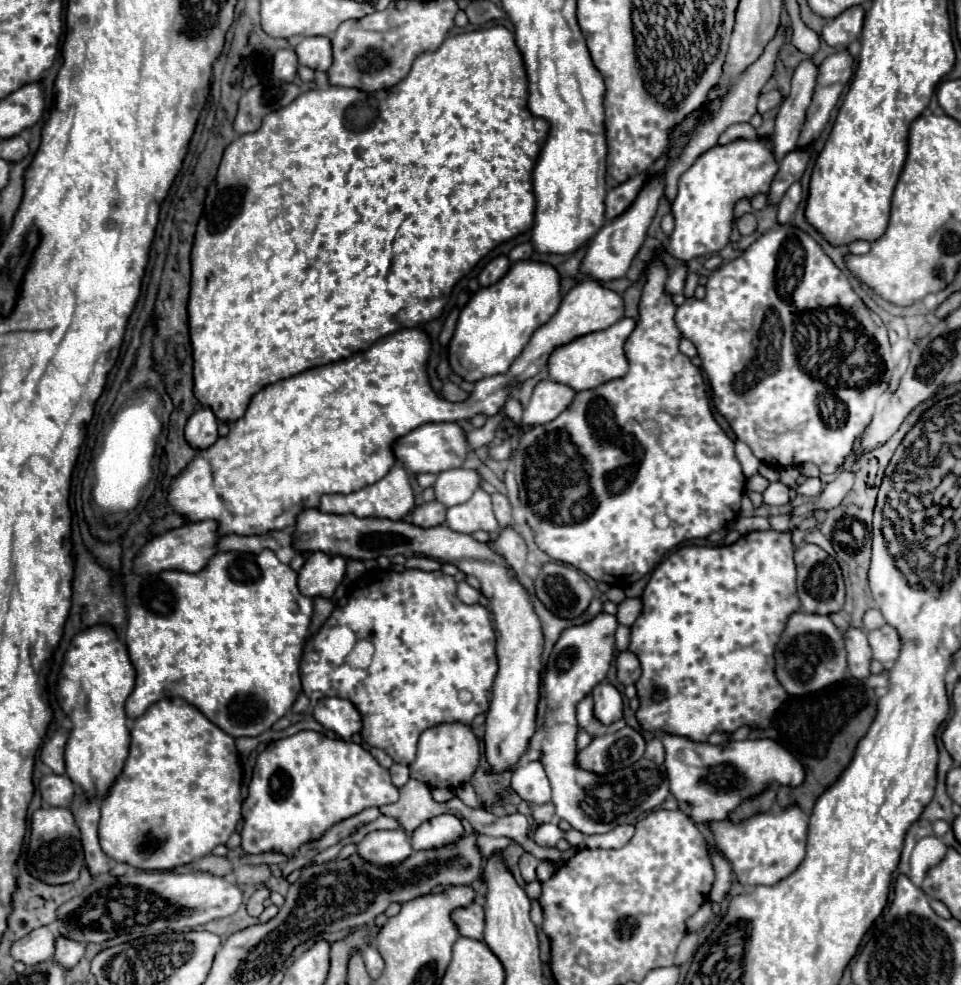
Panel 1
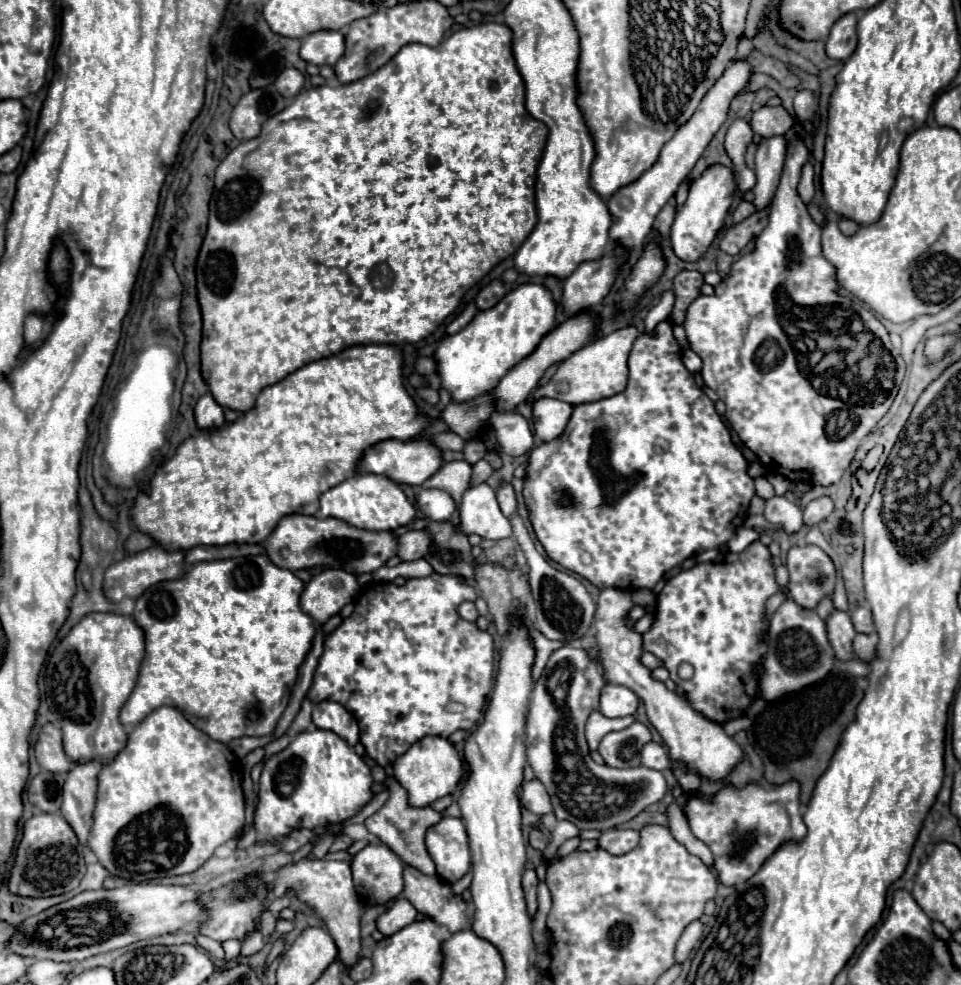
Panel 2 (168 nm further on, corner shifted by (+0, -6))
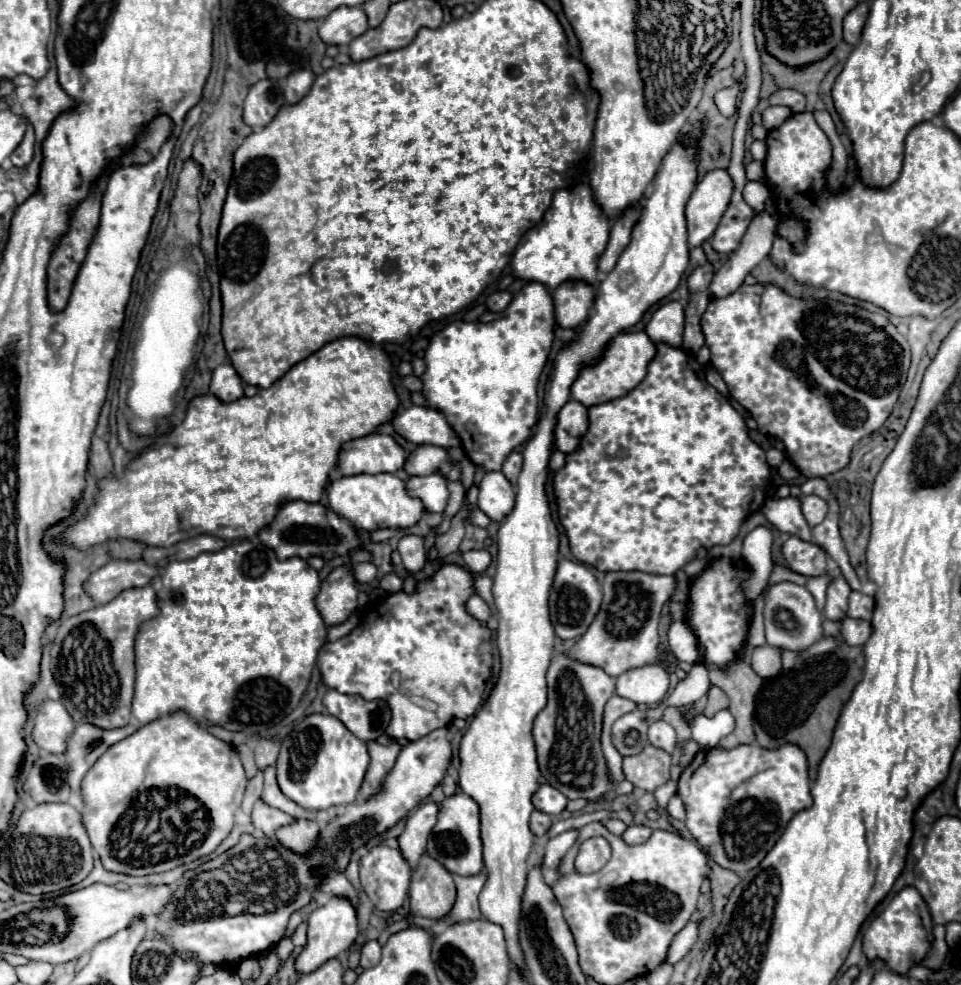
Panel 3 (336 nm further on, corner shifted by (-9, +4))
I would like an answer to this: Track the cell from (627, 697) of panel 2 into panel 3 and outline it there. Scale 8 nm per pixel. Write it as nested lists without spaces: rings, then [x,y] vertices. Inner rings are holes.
[[[663,658],[643,668],[631,668],[617,678],[617,694],[635,704],[659,704],[671,686],[671,672],[663,666]]]

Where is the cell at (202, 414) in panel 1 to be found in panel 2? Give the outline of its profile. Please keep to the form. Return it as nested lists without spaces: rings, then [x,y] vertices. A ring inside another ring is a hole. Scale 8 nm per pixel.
[[[210,394],[202,396],[194,408],[194,420],[200,430],[212,430],[224,424],[224,410],[214,402]]]

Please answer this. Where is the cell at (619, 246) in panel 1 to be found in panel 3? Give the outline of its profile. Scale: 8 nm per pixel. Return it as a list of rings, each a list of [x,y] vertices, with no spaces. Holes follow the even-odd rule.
[[[573,280],[555,288],[551,296],[555,306],[555,322],[561,328],[577,328],[589,316],[595,290],[585,282]]]

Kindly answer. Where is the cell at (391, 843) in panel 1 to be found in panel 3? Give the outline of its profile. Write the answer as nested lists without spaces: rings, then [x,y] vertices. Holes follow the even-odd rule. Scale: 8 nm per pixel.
[[[377,846],[359,862],[361,886],[377,910],[395,912],[407,898],[411,868],[399,850]]]

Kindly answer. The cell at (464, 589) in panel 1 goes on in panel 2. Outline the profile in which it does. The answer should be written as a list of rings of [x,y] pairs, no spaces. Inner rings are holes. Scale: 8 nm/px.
[[[462,602],[462,606],[458,606],[458,614],[470,622],[476,622],[476,618],[478,618],[478,610],[476,610],[474,602]]]

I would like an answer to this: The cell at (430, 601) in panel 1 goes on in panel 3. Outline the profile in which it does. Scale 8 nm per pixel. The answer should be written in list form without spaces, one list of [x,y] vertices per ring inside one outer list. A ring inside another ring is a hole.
[[[443,564],[431,580],[419,582],[413,594],[397,592],[389,594],[385,600],[375,600],[349,636],[327,642],[319,650],[317,666],[323,674],[323,684],[343,694],[363,696],[365,700],[387,700],[393,714],[387,734],[393,738],[419,740],[437,728],[445,728],[453,718],[471,718],[483,702],[485,680],[493,664],[491,630],[483,628],[481,622],[465,610],[465,602],[471,594],[473,576],[461,566]],[[393,670],[401,672],[401,680],[400,676],[391,676]]]

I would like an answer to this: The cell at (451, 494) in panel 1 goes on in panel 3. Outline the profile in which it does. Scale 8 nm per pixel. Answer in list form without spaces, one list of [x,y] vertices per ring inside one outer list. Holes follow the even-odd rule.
[[[439,474],[411,476],[405,484],[407,484],[407,492],[411,492],[411,496],[417,496],[423,502],[425,510],[429,510],[429,512],[445,510],[449,490],[447,490],[445,478],[441,478]]]

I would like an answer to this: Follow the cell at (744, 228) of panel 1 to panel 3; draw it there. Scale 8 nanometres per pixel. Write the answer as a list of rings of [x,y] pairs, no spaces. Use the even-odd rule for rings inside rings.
[[[747,182],[743,188],[743,198],[755,210],[755,214],[759,214],[763,212],[765,202],[769,198],[769,188],[763,182]]]

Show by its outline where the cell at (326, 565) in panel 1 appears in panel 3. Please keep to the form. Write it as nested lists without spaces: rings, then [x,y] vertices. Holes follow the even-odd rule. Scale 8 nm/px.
[[[335,568],[321,584],[315,606],[327,626],[343,624],[357,610],[357,586],[353,568]]]

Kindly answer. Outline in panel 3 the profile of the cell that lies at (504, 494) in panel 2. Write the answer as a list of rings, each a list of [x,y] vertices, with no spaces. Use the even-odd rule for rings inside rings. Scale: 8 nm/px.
[[[511,452],[511,456],[505,460],[501,472],[507,476],[507,480],[515,486],[517,484],[517,476],[521,472],[521,466],[523,466],[523,456],[521,452]]]

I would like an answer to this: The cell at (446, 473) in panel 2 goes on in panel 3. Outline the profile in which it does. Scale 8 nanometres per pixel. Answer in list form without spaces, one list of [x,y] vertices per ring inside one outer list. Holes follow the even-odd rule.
[[[419,446],[419,448],[415,448],[409,454],[403,470],[409,476],[427,476],[427,474],[435,474],[437,470],[441,470],[449,480],[461,478],[459,466],[451,462],[449,454],[441,446]]]

